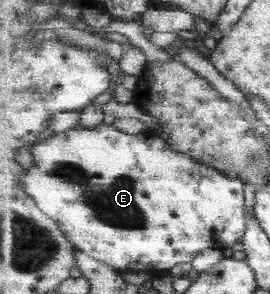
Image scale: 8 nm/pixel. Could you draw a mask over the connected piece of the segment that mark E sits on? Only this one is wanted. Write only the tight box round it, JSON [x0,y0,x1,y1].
[19,124,249,271]

